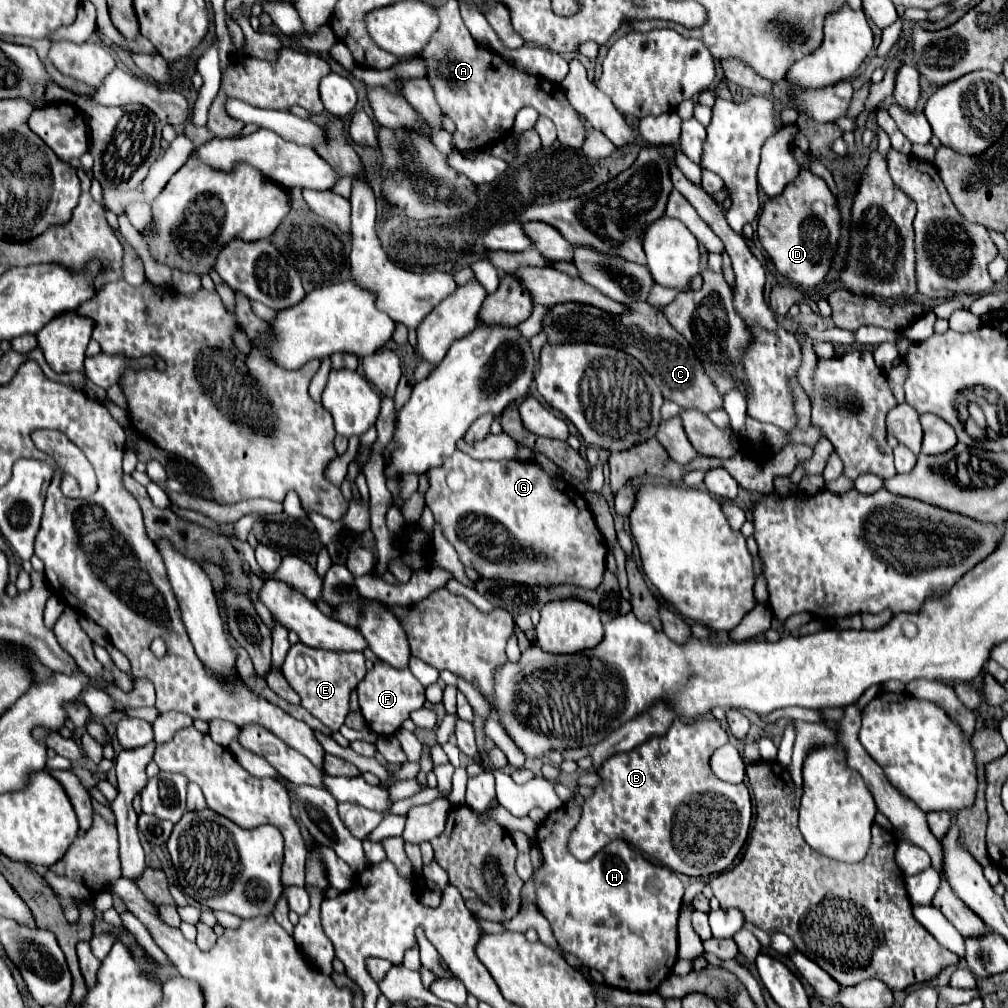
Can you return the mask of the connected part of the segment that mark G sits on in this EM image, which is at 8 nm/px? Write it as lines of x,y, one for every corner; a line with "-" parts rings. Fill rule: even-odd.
456,450
444,464
428,470
430,488
426,504
440,522
444,536
456,548
460,562
474,568
482,578
502,578
518,584
574,584
582,588
596,588
606,570
606,540
598,532
594,516
586,498
570,486
564,478
548,478
534,462
518,460
474,460
-
458,470
464,474
464,486
452,490
448,474

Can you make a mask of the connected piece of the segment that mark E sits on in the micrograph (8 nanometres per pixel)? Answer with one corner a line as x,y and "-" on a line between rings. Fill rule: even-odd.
296,644
286,654
286,660
282,664
282,674
288,680
288,684
296,690
296,694
300,696
300,704
312,716
322,720
324,726
328,726
332,732
336,732
344,724
346,714
350,712
350,692
366,676
366,664
364,664
364,656
358,652
328,652
328,650
324,652
324,650
308,648
304,644
-
298,654
306,662
304,674
298,674
298,670
296,670

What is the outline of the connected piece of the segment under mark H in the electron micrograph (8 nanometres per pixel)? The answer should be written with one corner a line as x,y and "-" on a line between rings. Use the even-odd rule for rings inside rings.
568,800
564,808
556,810
538,828
538,844
544,856
544,864
536,874
538,910
552,926
558,944
576,954
586,968
594,968
604,976
604,982
612,988
628,992
654,992
658,984
672,972
678,952
678,912
684,894
684,886
678,876
664,866
648,862
640,852
626,842
614,840
592,860
580,862
568,852
568,834
580,820
580,808
574,800

